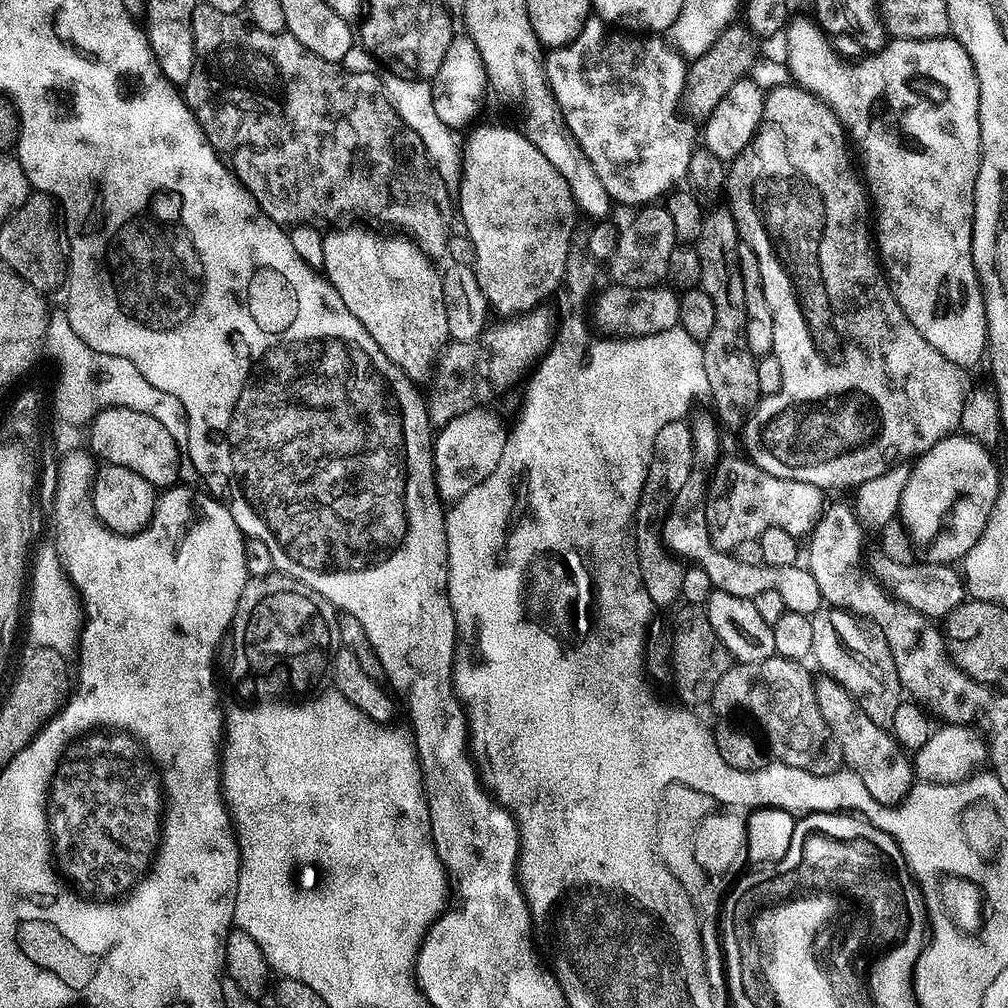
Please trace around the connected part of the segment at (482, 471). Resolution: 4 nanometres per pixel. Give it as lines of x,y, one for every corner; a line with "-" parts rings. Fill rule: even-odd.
484,406
471,408
466,414
458,414
458,418
443,425
435,433
432,466
436,469
436,490
441,501
459,501
470,490
474,490
474,486
478,486
480,482
490,478
490,474
494,474
494,466
498,466
498,458
502,458
502,450
509,440
509,435
504,433
503,422
494,413
487,412
488,410

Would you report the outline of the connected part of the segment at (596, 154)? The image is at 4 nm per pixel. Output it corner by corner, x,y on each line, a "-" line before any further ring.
590,18
578,38
561,48
551,49
544,57
544,77
560,107
560,116
586,159
592,163
609,201
648,206
661,196
667,197
676,184
688,175
694,147
684,136
676,136
672,123
681,111
686,61
667,39
656,34
629,34
599,18

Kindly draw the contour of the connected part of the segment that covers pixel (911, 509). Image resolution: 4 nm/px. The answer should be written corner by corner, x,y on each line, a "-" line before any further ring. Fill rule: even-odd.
953,434
942,438
942,442
938,442
929,452
924,453
917,463
919,465
911,469
906,490
902,490
898,519
912,539
917,553
927,563
955,565
963,561
974,542
978,542
1002,483
1000,468
992,455
989,449
971,436

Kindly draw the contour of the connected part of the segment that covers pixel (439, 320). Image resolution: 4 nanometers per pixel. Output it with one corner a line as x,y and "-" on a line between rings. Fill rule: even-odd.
348,228
345,232
332,232
324,240
323,275
328,283
338,290
338,298
346,302
346,310
378,342
382,354
401,368
409,380
427,381
433,375
436,361
449,343
446,324
446,302
443,301
443,275
435,272
433,263
424,255
423,250
416,245
415,240
395,234
385,244
368,228

